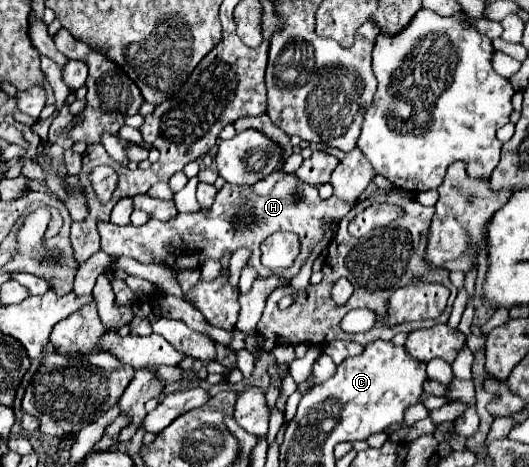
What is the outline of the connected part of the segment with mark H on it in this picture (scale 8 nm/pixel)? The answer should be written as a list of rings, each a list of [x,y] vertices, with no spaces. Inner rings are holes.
[[[273,171],[271,175],[257,181],[255,185],[225,183],[219,189],[215,203],[209,211],[199,209],[195,213],[177,213],[169,221],[149,219],[141,227],[99,223],[101,250],[109,256],[135,257],[139,263],[165,265],[173,275],[179,275],[183,269],[201,269],[207,257],[221,261],[223,255],[233,255],[237,249],[247,247],[251,251],[247,265],[257,271],[257,279],[267,279],[271,275],[293,279],[299,273],[303,263],[295,263],[289,269],[273,273],[271,269],[267,269],[259,263],[261,241],[265,241],[275,231],[295,231],[301,237],[303,255],[307,249],[311,255],[311,249],[323,239],[321,221],[325,217],[341,219],[347,215],[347,211],[351,207],[353,205],[349,205],[337,197],[321,199],[319,195],[313,195],[313,187],[297,181],[295,175],[289,175],[285,171]],[[199,255],[203,255],[203,261]]]

